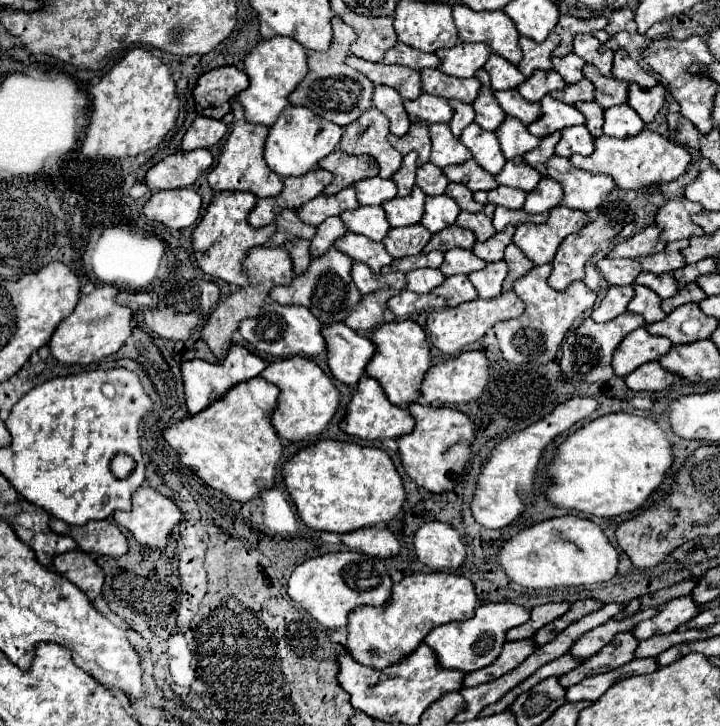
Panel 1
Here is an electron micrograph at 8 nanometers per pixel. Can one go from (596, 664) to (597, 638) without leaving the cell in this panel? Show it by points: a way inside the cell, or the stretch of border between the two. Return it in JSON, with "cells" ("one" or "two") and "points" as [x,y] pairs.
{"cells":"two","points":[[583,660],[599,653],[600,649],[611,643],[616,635],[632,630]]}

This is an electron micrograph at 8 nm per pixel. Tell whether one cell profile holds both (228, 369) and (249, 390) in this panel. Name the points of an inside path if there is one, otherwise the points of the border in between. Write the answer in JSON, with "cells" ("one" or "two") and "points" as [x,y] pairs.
{"cells":"two","points":[[189,415],[196,415],[196,413],[203,411],[208,405],[212,404],[212,401],[217,401],[234,385],[260,376]]}

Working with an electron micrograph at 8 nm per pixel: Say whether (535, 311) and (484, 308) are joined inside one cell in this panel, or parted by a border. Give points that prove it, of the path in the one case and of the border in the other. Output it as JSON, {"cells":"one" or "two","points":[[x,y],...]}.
{"cells":"two","points":[[493,328],[498,321],[518,318],[524,312],[525,303],[513,290]]}

